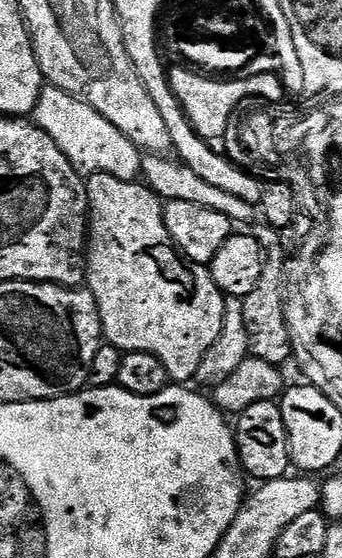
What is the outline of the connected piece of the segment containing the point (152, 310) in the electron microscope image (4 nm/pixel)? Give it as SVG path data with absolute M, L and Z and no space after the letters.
M95 173L85 184L89 198L87 290L95 297L104 342L126 351L151 353L163 361L170 380L189 385L196 380L207 349L219 341L225 320L226 296L215 285L208 266L183 261L164 224L163 200L144 182L123 181L111 173Z

